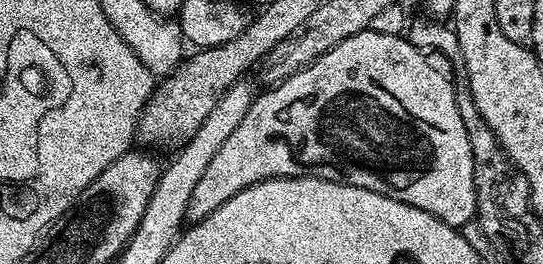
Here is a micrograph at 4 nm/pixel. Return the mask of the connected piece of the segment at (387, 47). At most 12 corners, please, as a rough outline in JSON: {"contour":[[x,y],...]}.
{"contour":[[358,31],[257,93],[190,196],[366,188],[464,228],[457,87]]}

